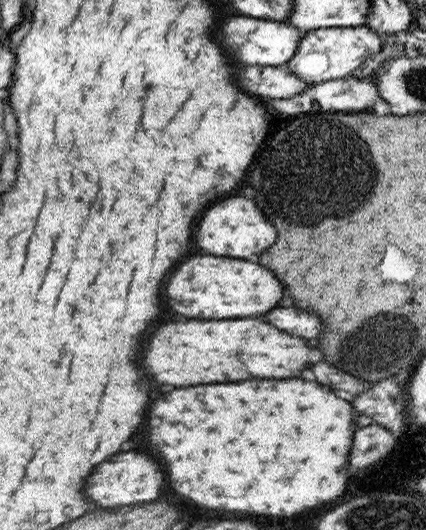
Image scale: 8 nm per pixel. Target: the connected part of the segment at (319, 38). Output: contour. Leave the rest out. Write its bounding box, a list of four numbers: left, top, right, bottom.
[285,25,384,85]

